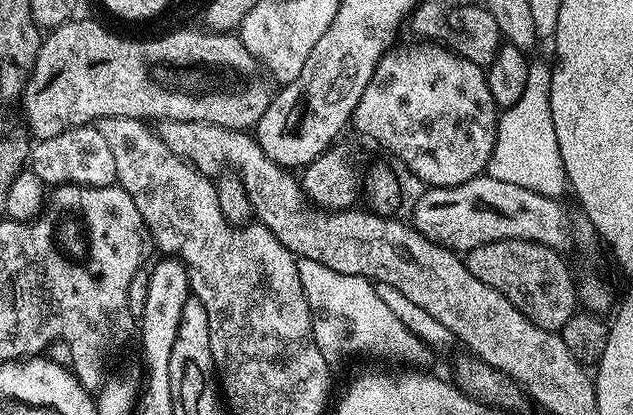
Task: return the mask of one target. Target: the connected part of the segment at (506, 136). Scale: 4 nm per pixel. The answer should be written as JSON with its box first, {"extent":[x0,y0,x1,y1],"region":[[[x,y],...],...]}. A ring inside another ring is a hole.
{"extent":[487,59,568,187],"region":[[[532,59],[529,63],[529,79],[525,91],[513,106],[498,113],[495,126],[495,145],[487,163],[487,172],[501,182],[523,184],[562,184],[568,187],[565,166],[561,162],[561,146],[557,146],[557,130],[553,130],[551,109],[552,65]]]}

